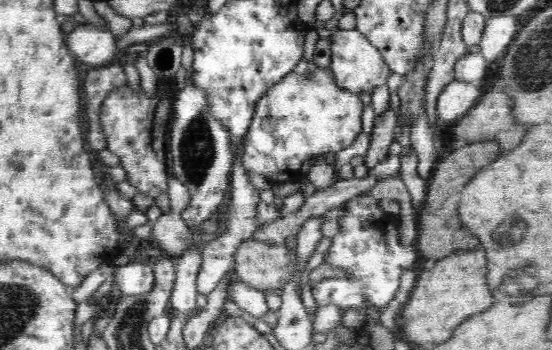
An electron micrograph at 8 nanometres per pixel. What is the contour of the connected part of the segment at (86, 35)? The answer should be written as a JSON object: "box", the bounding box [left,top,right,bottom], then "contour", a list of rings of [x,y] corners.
{"box":[67,24,118,67],"contour":[[[89,24],[75,27],[67,36],[69,51],[86,67],[105,66],[117,54],[118,38],[109,30],[104,31]]]}

